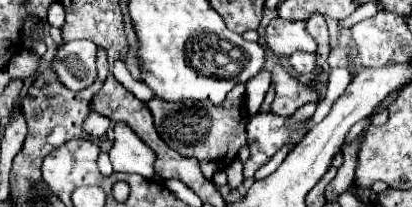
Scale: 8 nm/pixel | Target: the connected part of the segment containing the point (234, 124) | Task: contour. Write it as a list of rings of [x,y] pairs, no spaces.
[[[239,83],[229,95],[227,101],[217,107],[211,105],[209,101],[201,101],[201,103],[193,103],[193,101],[177,101],[177,103],[169,103],[163,101],[159,97],[151,99],[147,103],[147,107],[153,113],[155,119],[155,127],[157,133],[161,135],[161,139],[175,149],[177,153],[195,157],[201,165],[201,171],[207,179],[213,177],[215,171],[223,171],[227,169],[237,153],[247,147],[247,121],[249,121],[249,113],[245,109],[245,85]]]

